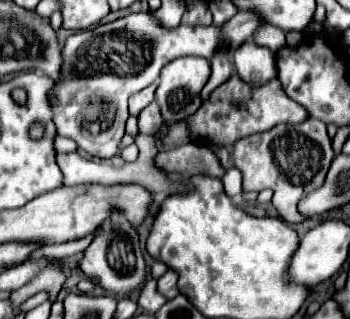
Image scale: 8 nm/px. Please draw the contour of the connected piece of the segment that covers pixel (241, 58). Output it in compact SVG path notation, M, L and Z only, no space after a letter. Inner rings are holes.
M252 41L242 43L234 51L234 65L240 79L254 87L276 79L274 53L268 47L260 47Z

